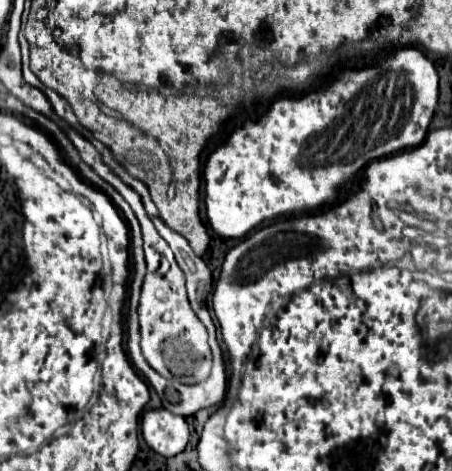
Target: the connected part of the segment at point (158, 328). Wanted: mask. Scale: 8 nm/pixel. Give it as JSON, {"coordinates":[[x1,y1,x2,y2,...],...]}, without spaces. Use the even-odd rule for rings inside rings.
{"coordinates":[[119,177,111,179,109,185,113,185,123,199,131,205,135,211,141,233,143,233,143,251,145,251,145,263,147,273,141,285,141,297,139,297,139,325,141,325,141,351,145,361,163,375,169,381,179,383,199,383,203,381,211,371,211,349,207,345,207,329,201,321,197,321,197,315,193,313,187,293,185,293,185,275,179,269,173,251,169,245,159,237,157,229,151,225,151,219,147,217,141,197,127,187],[165,265,165,269,161,269],[157,279,157,281,153,281]]}

